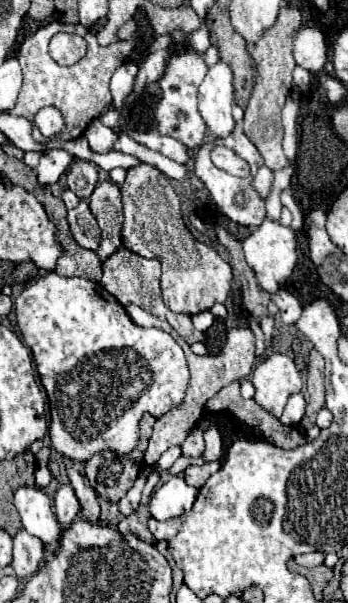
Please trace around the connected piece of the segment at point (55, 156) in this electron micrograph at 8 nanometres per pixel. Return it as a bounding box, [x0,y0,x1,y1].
[37,149,75,185]

